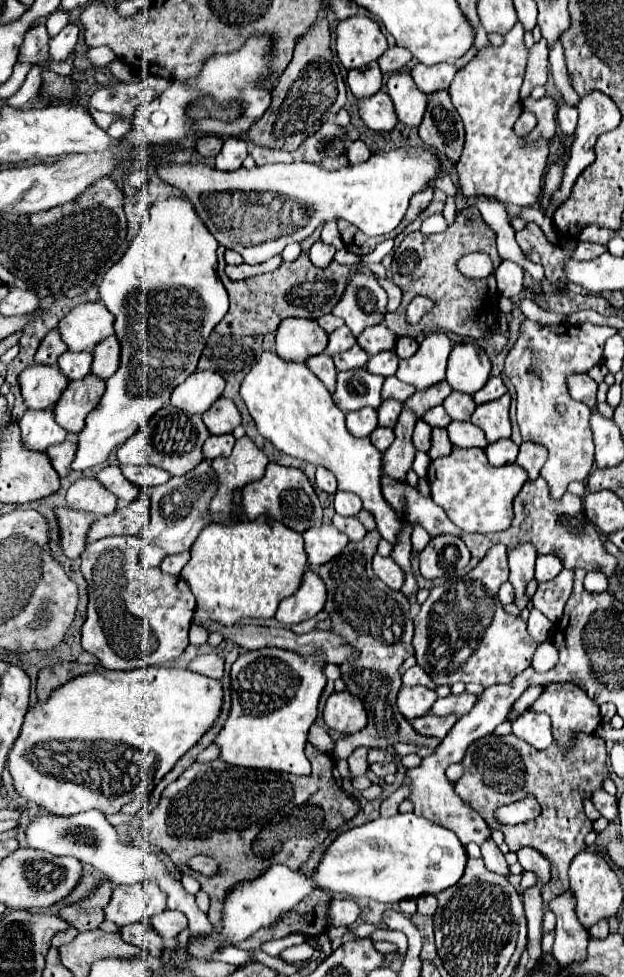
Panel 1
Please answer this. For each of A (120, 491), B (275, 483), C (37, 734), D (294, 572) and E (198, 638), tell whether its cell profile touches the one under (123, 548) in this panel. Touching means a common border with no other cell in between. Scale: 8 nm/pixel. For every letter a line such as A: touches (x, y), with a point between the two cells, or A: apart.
A: apart
B: apart
C: touches (132, 669)
D: touches (193, 595)
E: touches (188, 632)

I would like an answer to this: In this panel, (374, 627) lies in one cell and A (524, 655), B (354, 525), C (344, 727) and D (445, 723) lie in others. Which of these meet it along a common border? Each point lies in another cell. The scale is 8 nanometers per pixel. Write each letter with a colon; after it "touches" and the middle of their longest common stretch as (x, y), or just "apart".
A: touches (412, 637)
B: touches (358, 540)
C: touches (365, 710)
D: touches (423, 734)

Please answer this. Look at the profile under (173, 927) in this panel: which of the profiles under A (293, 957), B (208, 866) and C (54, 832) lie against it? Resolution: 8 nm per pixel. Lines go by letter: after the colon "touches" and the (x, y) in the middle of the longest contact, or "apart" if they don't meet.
A: apart
B: apart
C: touches (181, 912)

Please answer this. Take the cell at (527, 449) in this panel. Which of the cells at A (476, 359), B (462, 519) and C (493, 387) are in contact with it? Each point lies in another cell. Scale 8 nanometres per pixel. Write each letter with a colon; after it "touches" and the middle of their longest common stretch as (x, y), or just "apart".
A: apart
B: touches (523, 468)
C: apart

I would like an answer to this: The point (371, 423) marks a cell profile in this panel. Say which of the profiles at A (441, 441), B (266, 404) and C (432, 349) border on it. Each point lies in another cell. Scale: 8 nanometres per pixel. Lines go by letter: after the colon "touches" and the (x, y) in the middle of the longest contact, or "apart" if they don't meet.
A: apart
B: touches (351, 432)
C: apart

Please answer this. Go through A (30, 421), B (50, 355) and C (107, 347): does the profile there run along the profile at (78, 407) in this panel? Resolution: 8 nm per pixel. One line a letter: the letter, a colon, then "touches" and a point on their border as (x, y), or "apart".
A: touches (57, 421)
B: apart
C: touches (97, 375)

